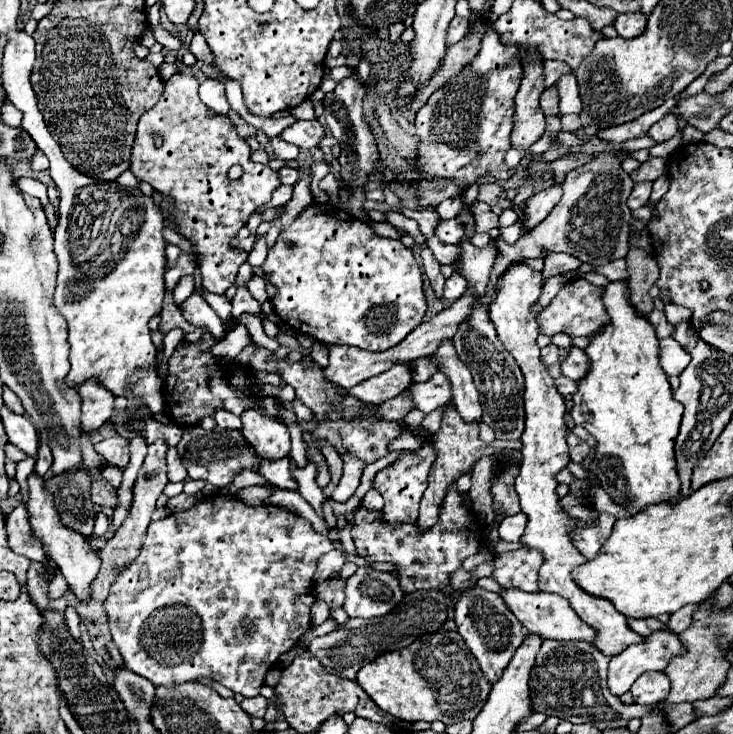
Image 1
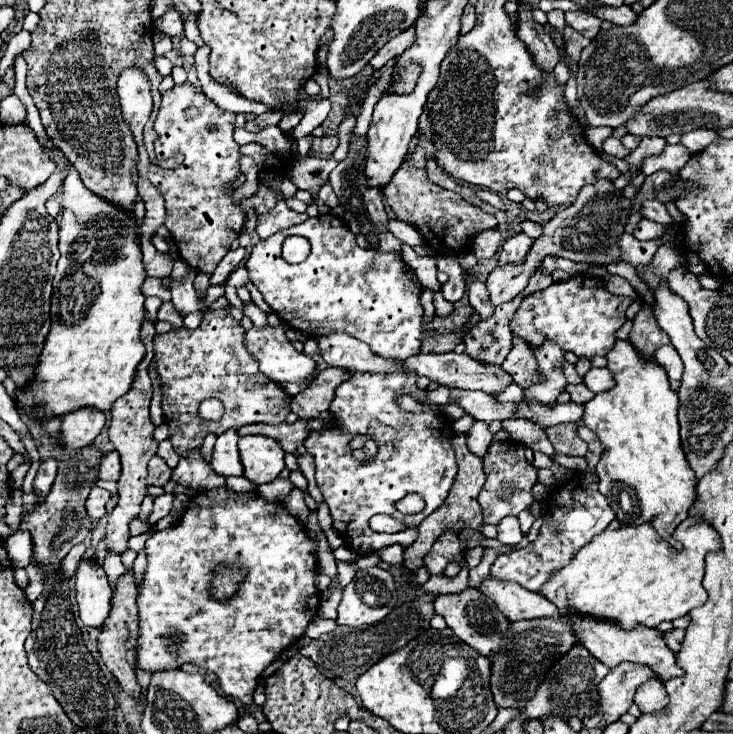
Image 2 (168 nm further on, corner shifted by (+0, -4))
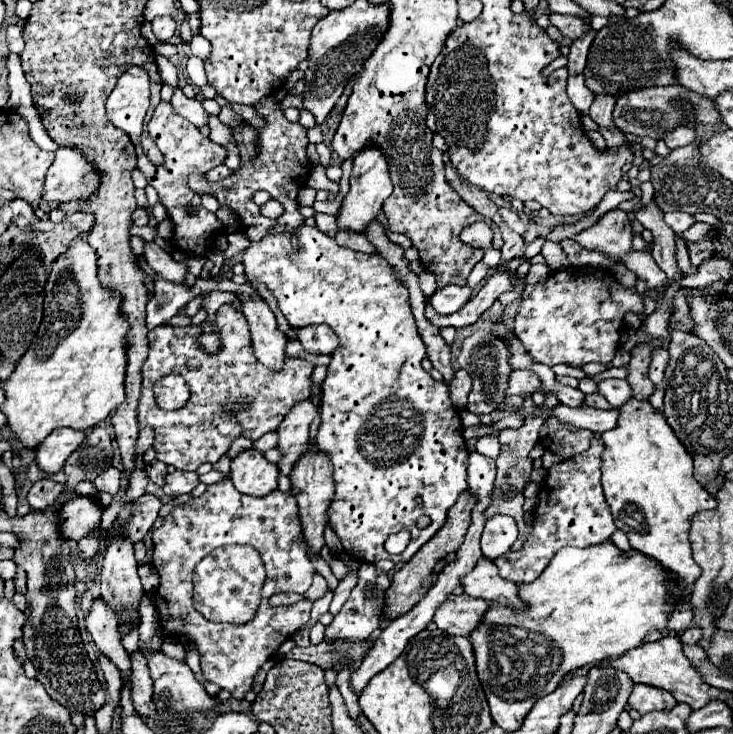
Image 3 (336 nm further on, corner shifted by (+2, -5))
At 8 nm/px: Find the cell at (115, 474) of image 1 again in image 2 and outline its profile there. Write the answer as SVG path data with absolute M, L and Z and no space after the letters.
M92 487L92 493L86 499L86 511L88 511L88 517L92 521L100 521L106 515L104 505L106 505L108 499L110 499L110 493L108 491L104 491L100 487Z

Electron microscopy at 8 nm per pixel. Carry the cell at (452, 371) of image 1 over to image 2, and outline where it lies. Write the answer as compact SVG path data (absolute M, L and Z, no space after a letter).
M476 421L476 423L472 425L470 433L468 433L468 449L470 449L476 457L484 459L484 455L488 453L490 441L492 441L492 433L488 431L488 425L482 423L482 421Z

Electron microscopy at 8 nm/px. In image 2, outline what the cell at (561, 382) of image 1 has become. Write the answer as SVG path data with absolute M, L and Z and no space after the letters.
M584 383L578 385L566 385L566 391L570 393L574 403L588 403L588 399L592 399L592 391L588 391L588 387L584 387Z

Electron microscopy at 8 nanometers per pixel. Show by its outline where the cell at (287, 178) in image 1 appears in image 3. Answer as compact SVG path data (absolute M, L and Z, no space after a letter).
M316 213L314 219L319 219L319 217L320 222L315 222L319 230L321 230L330 237L335 237L338 231L336 224L336 217L323 213Z

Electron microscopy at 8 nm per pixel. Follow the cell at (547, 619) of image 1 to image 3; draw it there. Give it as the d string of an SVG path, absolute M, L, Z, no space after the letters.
M482 556L478 560L478 564L474 566L474 570L468 576L462 578L464 592L474 596L474 598L482 598L482 600L488 600L488 602L502 604L502 606L512 608L516 612L526 612L528 606L518 596L516 584L500 578L498 568L492 566L492 564L494 564L492 560Z

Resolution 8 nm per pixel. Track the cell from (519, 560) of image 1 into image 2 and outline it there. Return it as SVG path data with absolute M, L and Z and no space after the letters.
M580 427L580 437L588 443L586 473L576 473L562 487L554 489L548 495L548 509L544 513L544 523L540 527L538 539L534 543L528 543L522 549L500 555L492 565L492 571L490 571L492 577L514 581L514 583L522 585L524 589L538 591L542 587L542 583L546 579L550 579L552 571L556 571L558 567L564 567L576 555L578 549L582 549L586 543L590 543L614 519L614 511L610 509L606 497L598 491L596 465L600 461L604 447L602 447L598 435L592 433L588 427Z

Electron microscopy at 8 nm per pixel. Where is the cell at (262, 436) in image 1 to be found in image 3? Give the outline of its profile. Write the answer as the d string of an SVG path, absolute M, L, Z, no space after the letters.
M256 448L242 450L232 460L230 480L244 494L266 496L268 492L276 490L278 476L280 476L280 472L278 472L276 464L268 462L264 452L256 450Z

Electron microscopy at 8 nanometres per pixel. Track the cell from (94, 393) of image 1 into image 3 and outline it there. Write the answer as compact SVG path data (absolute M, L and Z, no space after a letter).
M56 428L38 448L36 448L36 462L44 472L60 472L66 458L80 448L86 438L86 430L74 428Z

